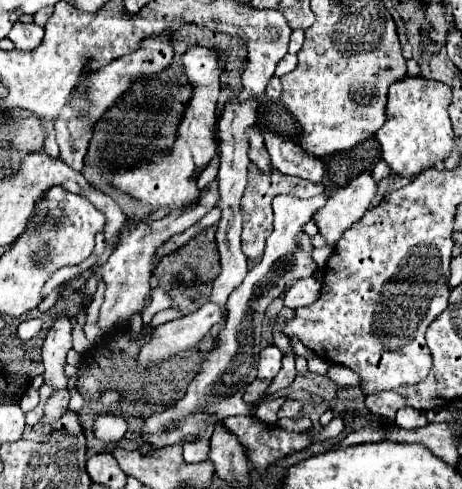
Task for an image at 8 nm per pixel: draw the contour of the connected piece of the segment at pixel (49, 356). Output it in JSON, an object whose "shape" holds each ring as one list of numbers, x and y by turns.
{"shape":[[63,316,49,330,43,344,43,364,45,364,45,382,53,392,67,390,67,376,63,372,65,356,71,350,71,322]]}

